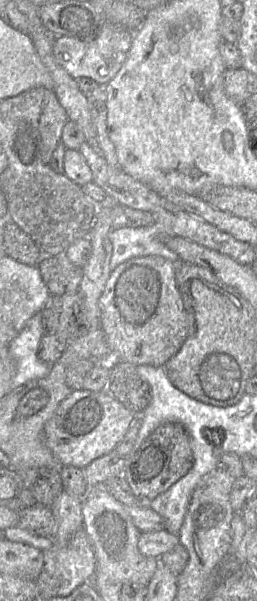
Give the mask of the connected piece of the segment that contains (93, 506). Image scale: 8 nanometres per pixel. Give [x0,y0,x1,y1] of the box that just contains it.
[82,487,160,585]

